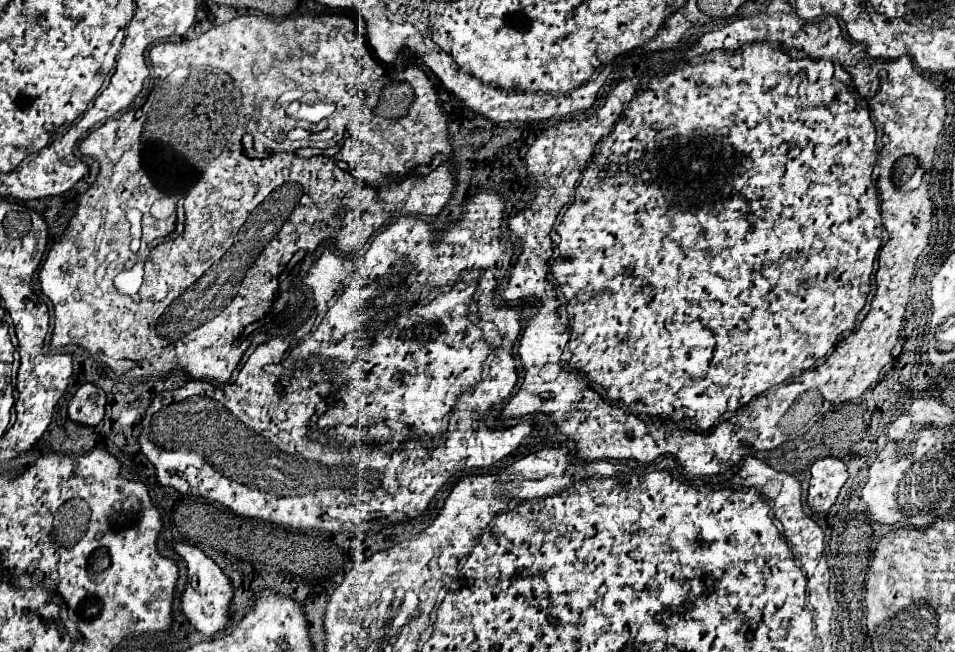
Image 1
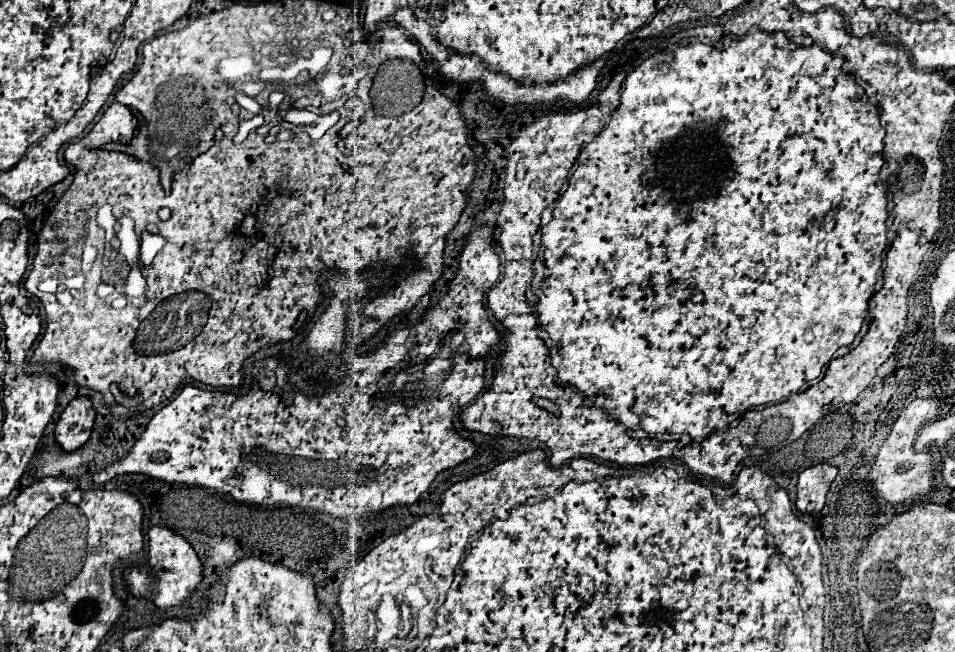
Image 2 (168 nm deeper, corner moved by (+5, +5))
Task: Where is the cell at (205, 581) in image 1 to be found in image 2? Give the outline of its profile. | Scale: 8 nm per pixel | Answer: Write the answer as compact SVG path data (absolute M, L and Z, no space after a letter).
M152 526L148 530L148 562L142 566L130 566L124 570L124 582L134 598L152 600L158 608L166 610L186 602L194 588L202 582L202 564L194 548L180 534L170 528Z

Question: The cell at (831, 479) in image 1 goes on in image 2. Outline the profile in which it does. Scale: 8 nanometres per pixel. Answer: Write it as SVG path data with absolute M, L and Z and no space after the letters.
M816 464L806 468L798 478L798 500L796 508L802 514L814 514L824 508L824 500L838 468L830 464Z

